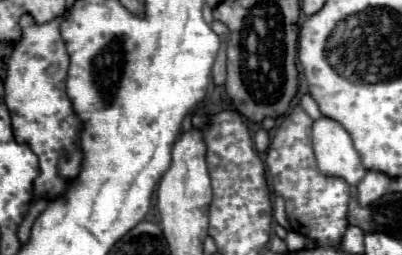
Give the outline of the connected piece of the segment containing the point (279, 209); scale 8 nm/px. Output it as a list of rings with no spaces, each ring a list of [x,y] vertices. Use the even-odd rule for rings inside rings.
[[[275,197],[275,203],[273,203],[273,217],[279,225],[283,225],[285,229],[289,229],[289,223],[287,223],[287,215],[285,215],[285,199],[283,197]]]

